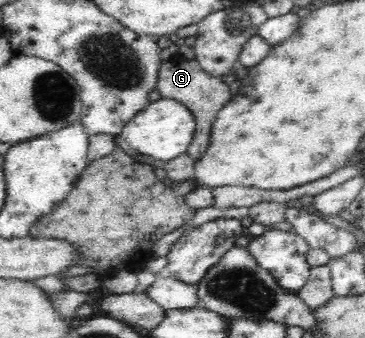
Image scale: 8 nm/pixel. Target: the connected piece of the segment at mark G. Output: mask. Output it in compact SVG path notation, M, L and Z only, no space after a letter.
M182 51L161 63L155 89L161 94L161 97L178 101L187 106L192 115L195 116L195 133L192 134L191 143L186 151L186 154L195 160L207 149L216 113L234 96L231 94L229 86L223 82L221 74L207 73L199 66L199 62L194 56Z

